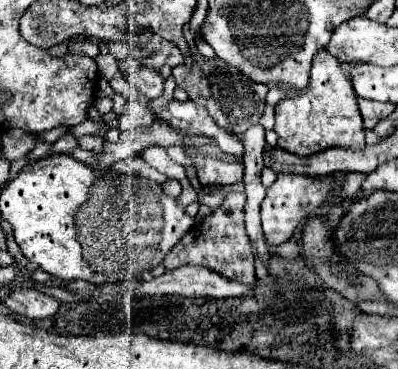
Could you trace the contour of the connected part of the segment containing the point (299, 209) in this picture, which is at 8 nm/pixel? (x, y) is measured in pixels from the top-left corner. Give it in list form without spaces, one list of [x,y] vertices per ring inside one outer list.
[[[278,172],[276,182],[266,190],[266,198],[264,198],[262,208],[260,208],[266,242],[272,244],[272,246],[278,246],[278,244],[286,242],[294,234],[298,224],[302,224],[306,218],[316,214],[318,208],[324,206],[328,202],[328,198],[334,196],[336,188],[338,188],[338,178],[336,176],[312,178],[312,176],[304,176],[304,174]]]

